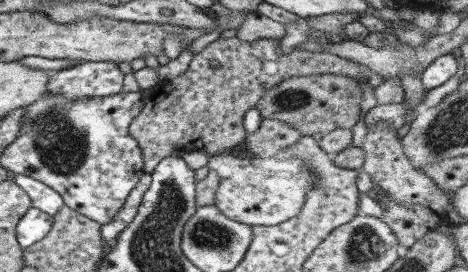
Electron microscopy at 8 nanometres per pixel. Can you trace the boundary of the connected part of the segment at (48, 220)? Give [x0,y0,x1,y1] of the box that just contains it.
[16,207,53,247]

